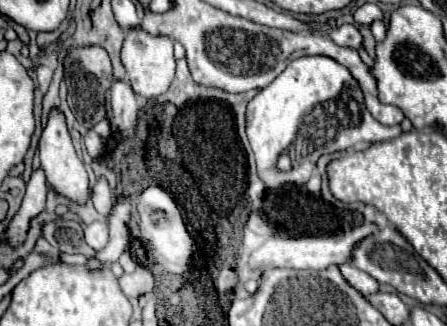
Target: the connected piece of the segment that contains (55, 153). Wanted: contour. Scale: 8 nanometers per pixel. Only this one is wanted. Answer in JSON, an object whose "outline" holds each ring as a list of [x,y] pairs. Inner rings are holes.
{"outline":[[[53,107],[49,111],[49,119],[47,119],[43,133],[41,133],[41,139],[39,139],[39,157],[41,157],[45,177],[53,185],[55,191],[59,191],[61,195],[65,195],[67,199],[77,201],[77,203],[83,203],[87,199],[87,195],[89,195],[87,173],[85,173],[85,167],[83,167],[83,161],[75,153],[67,123],[65,123],[65,115],[59,107]]]}

